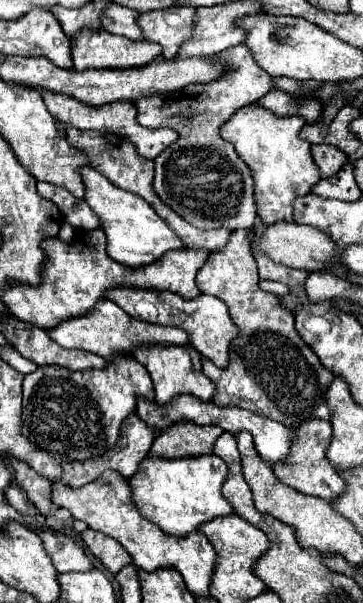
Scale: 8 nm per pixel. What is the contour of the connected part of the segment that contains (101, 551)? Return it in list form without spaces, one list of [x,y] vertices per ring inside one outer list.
[[[91,528],[83,530],[83,532],[81,532],[81,538],[83,538],[83,542],[87,544],[89,552],[91,552],[95,558],[99,558],[109,572],[117,574],[123,566],[131,564],[131,556],[127,554],[127,550],[125,550],[115,538],[107,536],[107,534],[103,534],[103,532],[95,532],[95,530],[91,530]]]

